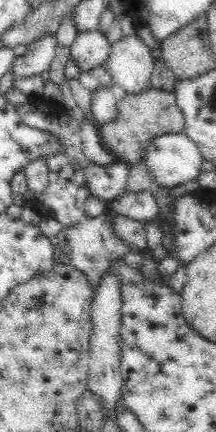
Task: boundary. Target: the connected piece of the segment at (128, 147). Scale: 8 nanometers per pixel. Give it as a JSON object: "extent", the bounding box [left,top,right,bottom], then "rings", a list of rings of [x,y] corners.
{"extent":[96,87,184,164],"rings":[[[146,87],[136,94],[120,95],[117,102],[117,116],[107,123],[96,123],[101,141],[106,148],[128,164],[140,162],[145,144],[155,136],[183,132],[184,115],[176,104],[173,91]]]}

